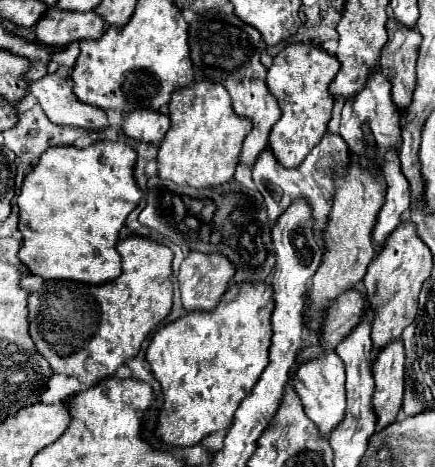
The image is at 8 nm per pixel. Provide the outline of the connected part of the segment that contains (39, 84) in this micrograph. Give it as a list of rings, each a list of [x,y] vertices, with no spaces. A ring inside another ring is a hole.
[[[46,75],[38,81],[28,83],[28,93],[36,97],[46,117],[56,125],[70,125],[70,127],[88,127],[100,129],[108,127],[106,113],[100,107],[92,107],[80,103],[64,77]]]

